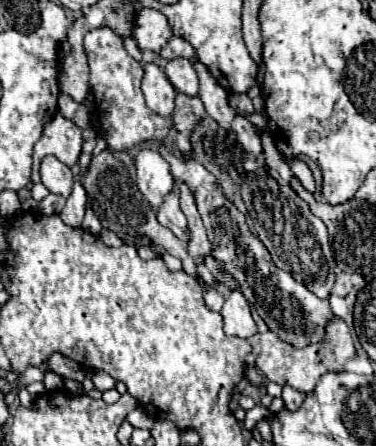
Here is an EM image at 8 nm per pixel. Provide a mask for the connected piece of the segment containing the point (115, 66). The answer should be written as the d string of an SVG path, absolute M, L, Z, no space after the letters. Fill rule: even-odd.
M106 27L92 29L84 35L84 51L90 67L90 89L98 111L98 121L94 121L94 125L108 137L108 149L122 151L146 139L164 139L170 129L170 119L164 119L146 107L140 91L140 81L144 75L142 65L126 53L120 35Z

